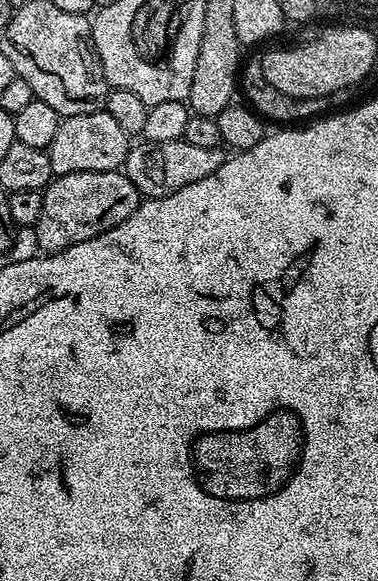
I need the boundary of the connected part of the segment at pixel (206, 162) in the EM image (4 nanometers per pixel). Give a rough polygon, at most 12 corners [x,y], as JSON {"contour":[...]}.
{"contour":[[184,138],[130,145],[123,172],[145,198],[211,176],[224,149]]}

